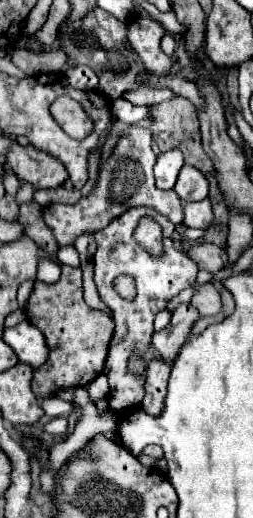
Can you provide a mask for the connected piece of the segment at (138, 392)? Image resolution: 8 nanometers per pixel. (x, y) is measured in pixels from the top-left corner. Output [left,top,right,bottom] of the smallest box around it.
[93,207,199,413]

